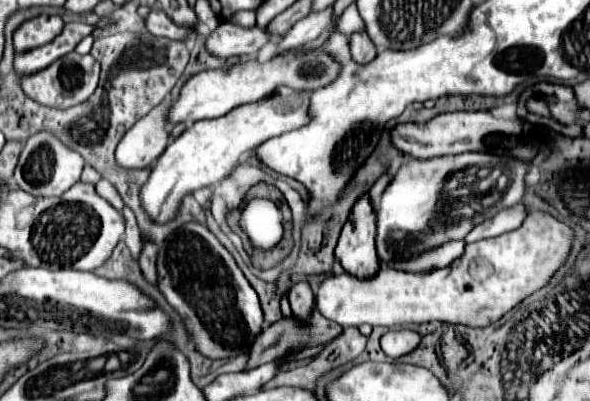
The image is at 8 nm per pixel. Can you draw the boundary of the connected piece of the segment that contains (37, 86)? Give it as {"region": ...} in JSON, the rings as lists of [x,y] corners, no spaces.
{"region":[[[69,52],[61,58],[57,58],[53,64],[49,64],[45,70],[39,70],[29,76],[21,76],[21,88],[23,92],[33,98],[35,102],[51,108],[69,108],[75,104],[81,104],[87,100],[99,82],[99,64],[93,56],[81,56],[77,52]]]}

